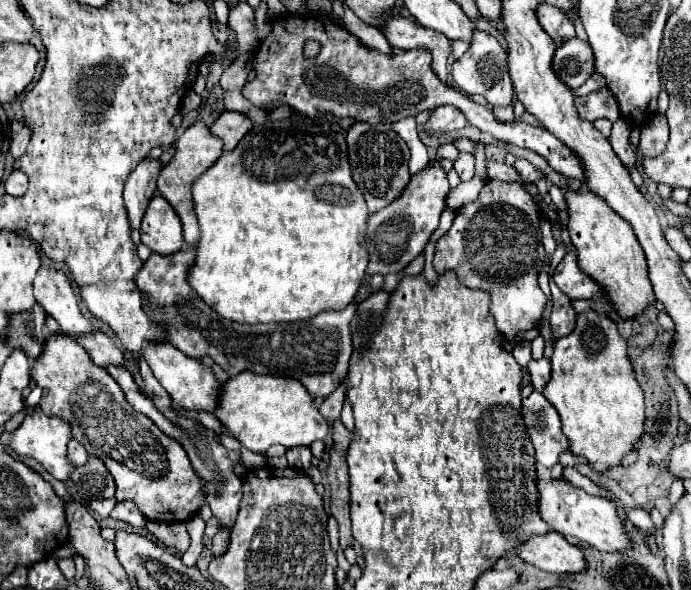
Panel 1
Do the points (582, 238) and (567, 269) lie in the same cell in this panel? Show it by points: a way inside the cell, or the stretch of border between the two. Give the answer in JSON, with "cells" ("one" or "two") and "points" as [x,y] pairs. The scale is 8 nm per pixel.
{"cells":"two","points":[[575,249],[578,253],[578,264],[581,271],[601,285],[605,290],[605,299]]}

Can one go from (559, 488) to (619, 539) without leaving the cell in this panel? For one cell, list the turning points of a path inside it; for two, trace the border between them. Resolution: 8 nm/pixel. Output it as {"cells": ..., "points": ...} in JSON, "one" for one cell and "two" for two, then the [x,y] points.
{"cells":"one","points":[[581,493],[610,523]]}

